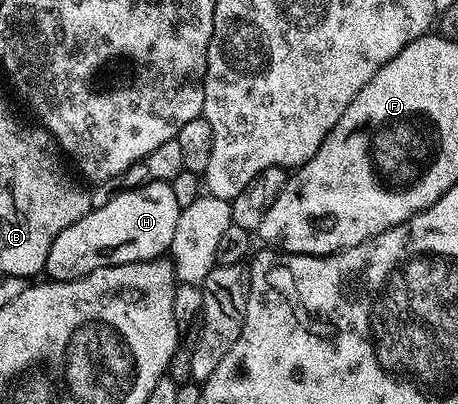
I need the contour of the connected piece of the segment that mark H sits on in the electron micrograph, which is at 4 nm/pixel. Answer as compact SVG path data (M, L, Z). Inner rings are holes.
M152 180L141 188L122 192L108 206L91 208L80 222L72 222L72 226L56 234L56 242L48 250L45 275L50 280L79 280L89 272L108 266L165 257L170 251L172 234L176 234L179 211L169 182Z

